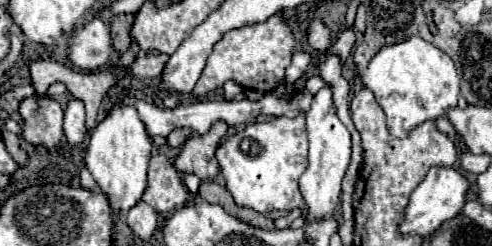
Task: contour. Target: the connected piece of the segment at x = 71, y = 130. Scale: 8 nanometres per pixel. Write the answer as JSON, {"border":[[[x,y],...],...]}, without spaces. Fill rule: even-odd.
{"border":[[[71,97],[65,103],[65,119],[63,119],[63,131],[65,131],[65,137],[67,137],[69,145],[83,143],[83,139],[87,135],[87,129],[85,129],[83,121],[85,121],[83,101]]]}

